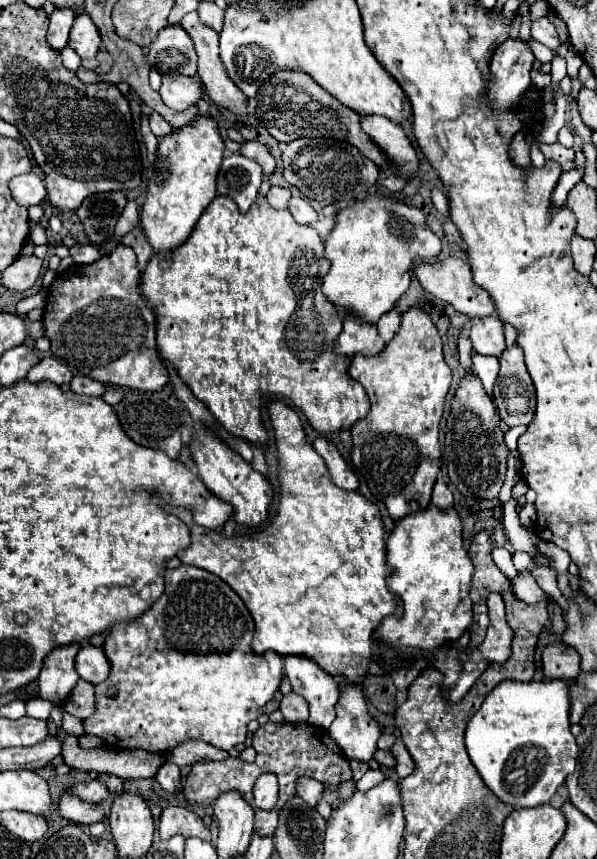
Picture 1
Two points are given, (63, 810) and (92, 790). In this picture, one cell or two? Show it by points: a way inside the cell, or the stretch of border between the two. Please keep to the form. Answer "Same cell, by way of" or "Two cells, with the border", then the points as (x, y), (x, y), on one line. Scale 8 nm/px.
Two cells, with the border (66, 792), (73, 794), (73, 796), (77, 796), (78, 798), (80, 798), (80, 800), (91, 802), (94, 804), (101, 804)

